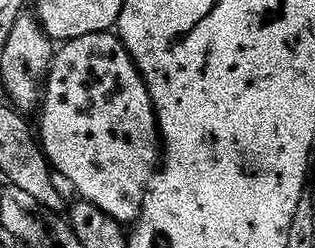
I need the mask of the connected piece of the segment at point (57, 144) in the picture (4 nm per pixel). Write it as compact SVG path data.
M103 31L102 33L90 33L86 37L69 39L63 44L64 47L55 52L52 60L52 69L48 74L48 82L44 89L42 100L42 110L40 115L40 127L38 123L38 138L45 159L52 165L53 172L61 180L69 179L74 190L80 194L79 198L86 203L93 203L102 213L114 217L121 225L135 224L140 217L140 210L144 204L144 192L147 191L152 176L156 174L162 163L162 140L160 137L160 125L156 122L156 107L152 104L150 93L146 89L144 79L140 75L139 69L134 65L128 50L124 48L124 42L120 40L119 34Z

